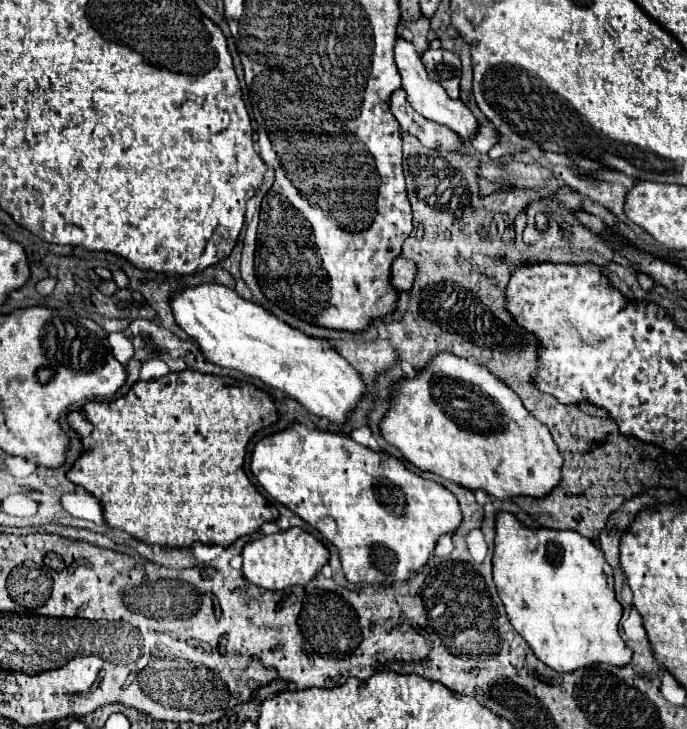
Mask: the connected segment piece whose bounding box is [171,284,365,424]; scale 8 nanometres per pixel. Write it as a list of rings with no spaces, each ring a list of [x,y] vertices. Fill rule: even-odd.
[[[201,284],[195,288],[187,288],[171,298],[171,308],[177,324],[197,342],[205,358],[209,358],[213,364],[239,370],[245,376],[259,378],[267,386],[277,388],[303,404],[315,416],[325,416],[331,422],[341,424],[365,390],[361,376],[357,376],[357,370],[353,370],[353,366],[349,366],[349,362],[341,358],[333,348],[323,346],[317,338],[305,336],[301,330],[285,324],[263,306],[243,300],[231,288],[225,288],[221,284]]]

